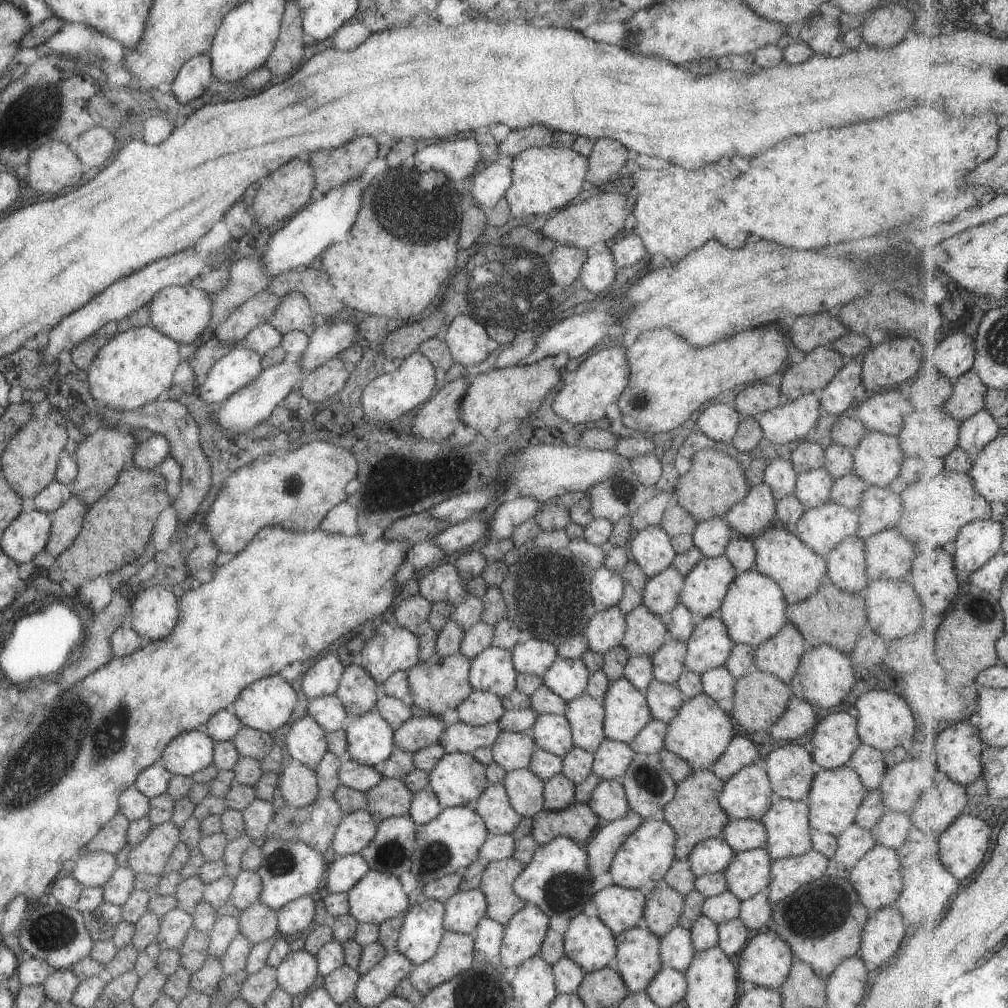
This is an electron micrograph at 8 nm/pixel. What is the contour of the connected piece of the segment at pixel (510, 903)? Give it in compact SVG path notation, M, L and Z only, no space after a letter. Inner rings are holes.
M510 857L488 862L481 874L477 889L486 901L485 917L501 926L505 926L509 918L524 906L524 903L511 890L513 880L523 868L525 868L524 864Z

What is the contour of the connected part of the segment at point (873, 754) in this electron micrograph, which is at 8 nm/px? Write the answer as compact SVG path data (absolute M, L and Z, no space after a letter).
M865 745L857 746L844 766L851 768L857 774L861 786L867 791L877 789L884 772L887 770L883 763L883 753Z

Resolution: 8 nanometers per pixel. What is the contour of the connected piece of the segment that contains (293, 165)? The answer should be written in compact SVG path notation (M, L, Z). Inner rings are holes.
M293 158L279 166L275 172L267 174L261 182L259 188L253 196L251 204L252 223L257 223L263 228L271 228L281 222L287 221L293 214L301 211L314 197L314 175L307 160Z

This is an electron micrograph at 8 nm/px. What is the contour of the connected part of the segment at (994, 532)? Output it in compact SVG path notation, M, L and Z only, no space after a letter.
M991 519L971 522L951 546L957 572L960 575L977 572L1002 553L1003 547L1003 523Z

